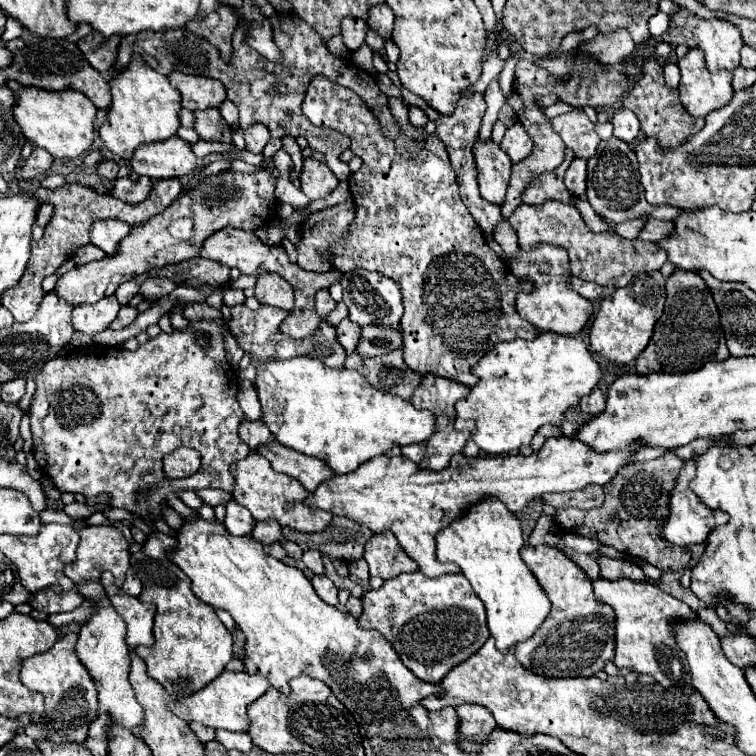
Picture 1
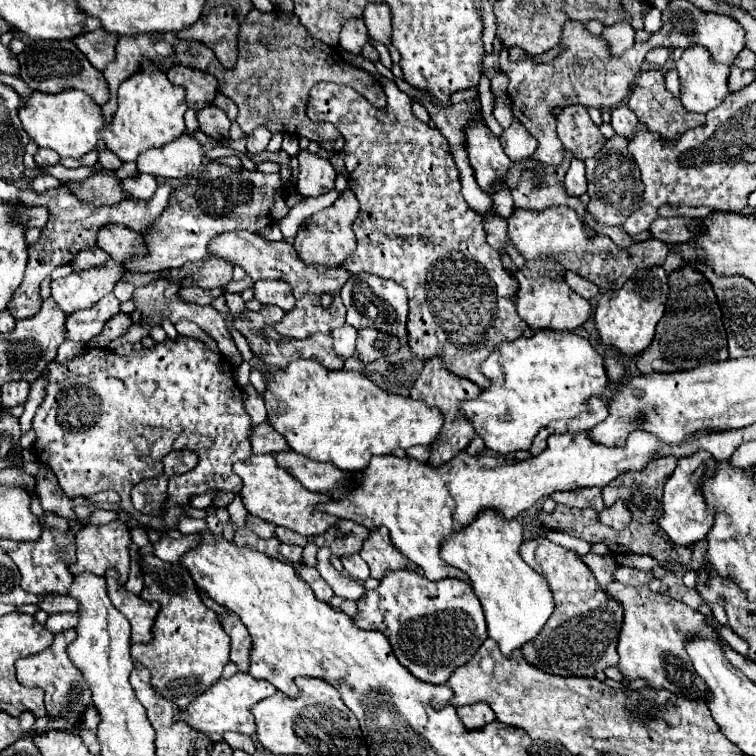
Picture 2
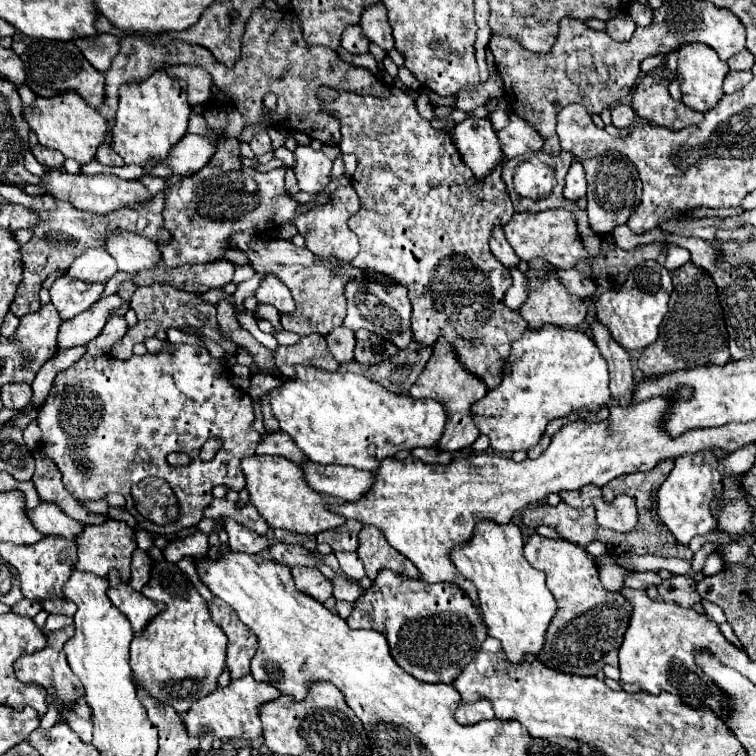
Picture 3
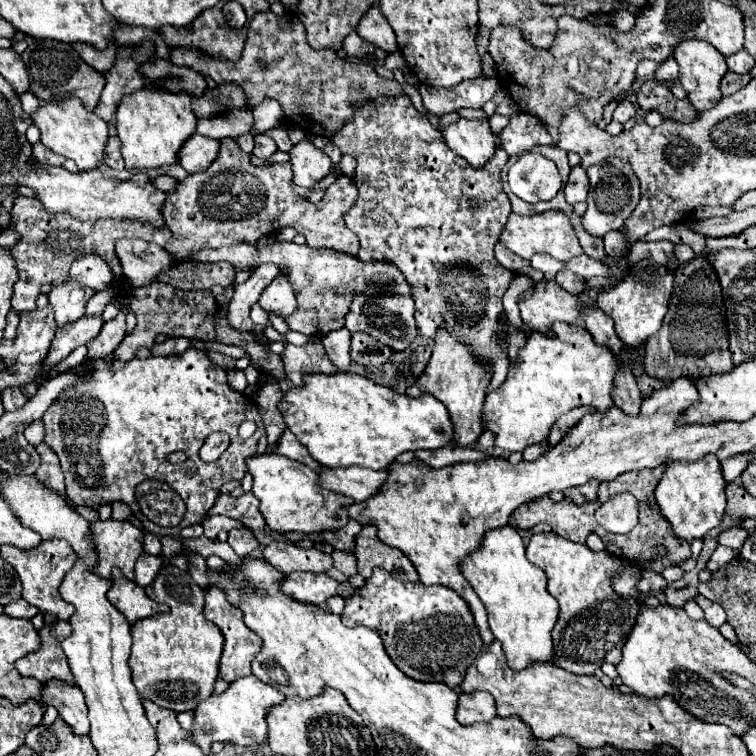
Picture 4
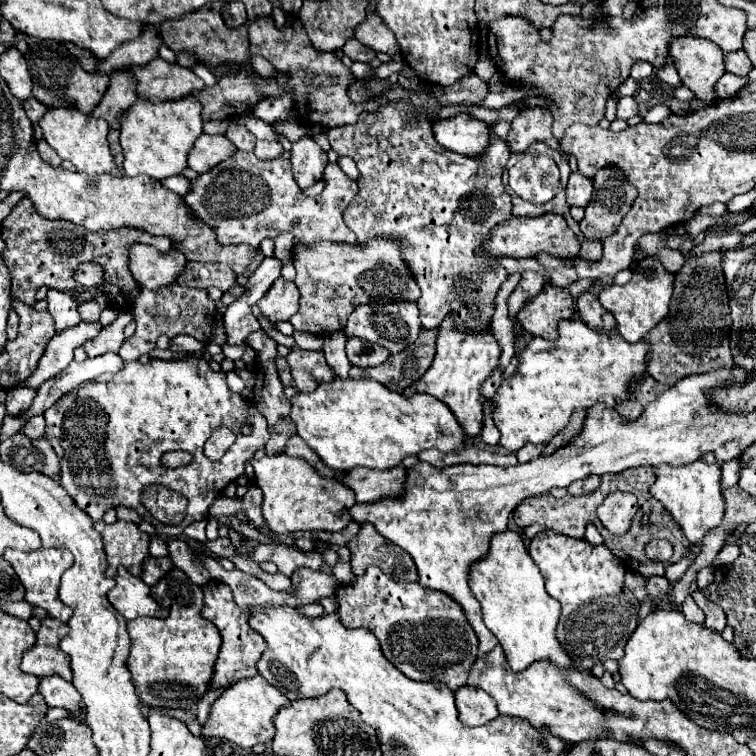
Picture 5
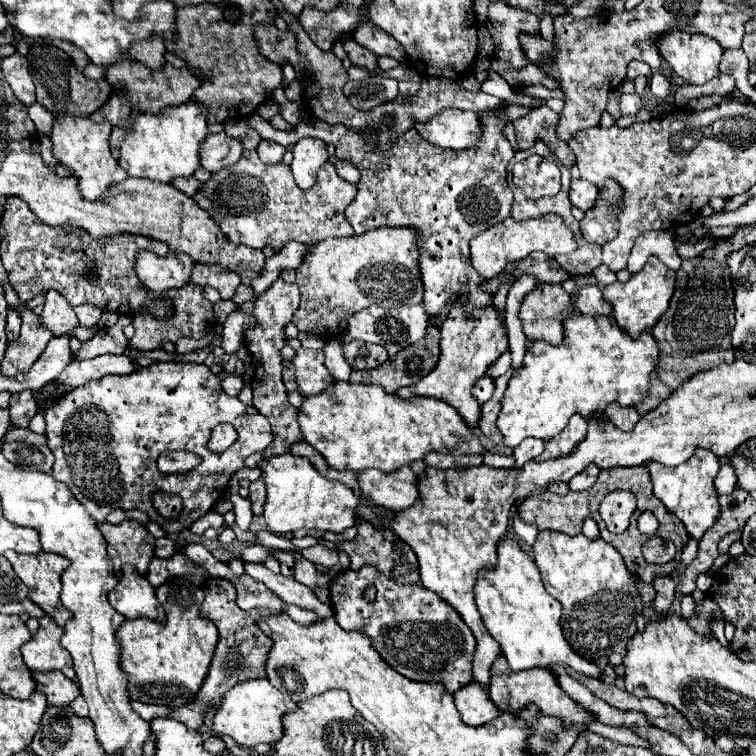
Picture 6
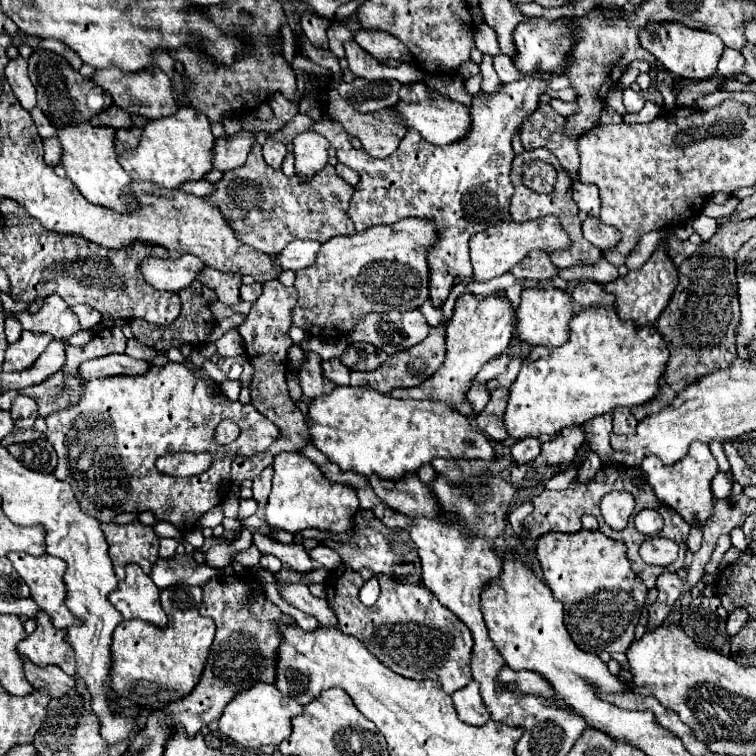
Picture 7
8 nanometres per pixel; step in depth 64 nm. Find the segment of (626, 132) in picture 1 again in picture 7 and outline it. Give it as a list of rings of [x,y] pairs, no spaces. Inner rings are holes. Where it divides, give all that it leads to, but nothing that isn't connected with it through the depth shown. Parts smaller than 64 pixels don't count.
[[[630,88],[624,90],[624,106],[626,106],[626,112],[640,112],[646,104],[646,98]]]

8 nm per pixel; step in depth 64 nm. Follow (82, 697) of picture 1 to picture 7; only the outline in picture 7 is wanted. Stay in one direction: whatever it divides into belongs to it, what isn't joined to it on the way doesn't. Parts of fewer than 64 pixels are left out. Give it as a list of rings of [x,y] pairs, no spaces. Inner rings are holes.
[[[44,610],[36,614],[36,630],[18,644],[18,652],[28,656],[38,666],[56,664],[68,676],[76,674],[76,658],[68,646],[66,630],[54,628]]]

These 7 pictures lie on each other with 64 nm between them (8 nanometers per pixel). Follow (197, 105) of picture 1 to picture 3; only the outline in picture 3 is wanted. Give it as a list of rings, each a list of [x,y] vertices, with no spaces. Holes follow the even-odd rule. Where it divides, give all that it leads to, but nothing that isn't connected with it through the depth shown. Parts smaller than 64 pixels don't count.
[[[170,66],[168,74],[186,82],[187,99],[190,104],[200,104],[210,98],[212,92],[212,78],[208,78],[202,68],[196,66]]]

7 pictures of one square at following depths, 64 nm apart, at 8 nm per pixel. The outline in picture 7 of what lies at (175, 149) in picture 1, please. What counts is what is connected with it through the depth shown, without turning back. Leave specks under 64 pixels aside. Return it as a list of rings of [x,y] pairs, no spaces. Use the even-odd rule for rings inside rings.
[[[238,132],[234,136],[224,136],[216,140],[216,170],[234,170],[240,168],[248,154],[252,152],[252,146],[256,144],[254,132]]]

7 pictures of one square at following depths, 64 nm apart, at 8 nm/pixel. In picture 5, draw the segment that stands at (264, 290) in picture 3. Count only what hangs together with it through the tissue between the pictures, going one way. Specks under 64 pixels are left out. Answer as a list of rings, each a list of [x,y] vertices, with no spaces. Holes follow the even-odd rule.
[[[278,278],[272,284],[272,288],[260,298],[258,308],[262,316],[266,316],[270,324],[276,326],[278,322],[290,320],[290,316],[298,312],[298,298],[300,294],[298,294],[296,284],[284,278]]]

